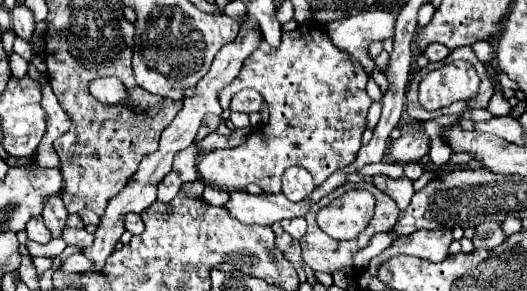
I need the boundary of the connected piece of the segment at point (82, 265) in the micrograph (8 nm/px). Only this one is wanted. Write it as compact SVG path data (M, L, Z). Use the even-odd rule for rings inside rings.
M82 252L72 254L72 258L64 262L64 272L66 274L70 274L70 272L86 272L86 270L92 270L92 262Z

